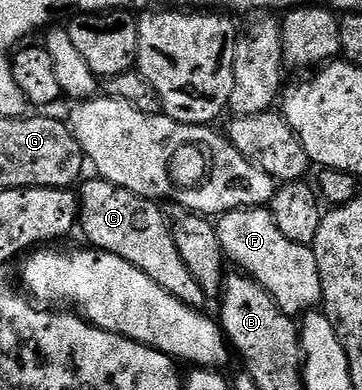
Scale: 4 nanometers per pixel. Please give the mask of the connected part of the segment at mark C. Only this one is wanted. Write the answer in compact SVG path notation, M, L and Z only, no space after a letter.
M99 179L91 180L85 180L78 189L80 198L78 229L79 232L84 232L84 237L88 240L85 242L102 253L126 259L126 263L150 275L150 279L154 279L158 287L174 295L174 299L193 307L203 306L202 303L205 304L206 301L204 292L202 287L198 287L198 283L194 283L194 275L190 275L186 263L182 263L182 255L178 255L178 247L174 247L165 210L159 209L161 206L157 202L134 195L114 183Z

